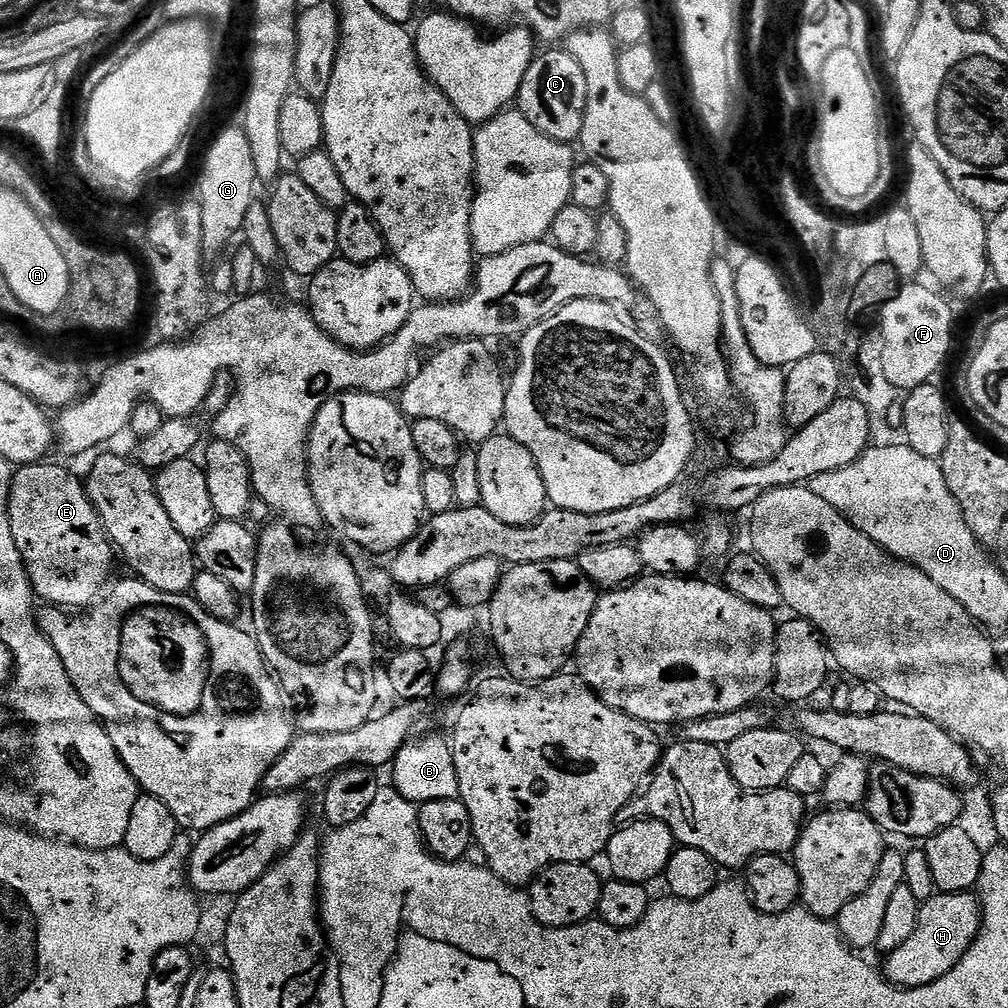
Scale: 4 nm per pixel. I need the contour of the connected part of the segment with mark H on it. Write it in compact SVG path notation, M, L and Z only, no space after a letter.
M971 891L940 892L923 901L914 934L883 957L884 979L898 988L917 988L950 974L980 933L980 910L980 901Z

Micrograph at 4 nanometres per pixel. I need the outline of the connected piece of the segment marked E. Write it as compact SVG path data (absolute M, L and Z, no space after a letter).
M48 463L26 464L15 469L8 499L14 542L24 559L32 591L44 599L45 605L84 610L113 579L114 549L85 485L81 481L79 484L66 469Z

